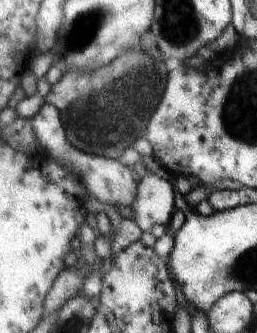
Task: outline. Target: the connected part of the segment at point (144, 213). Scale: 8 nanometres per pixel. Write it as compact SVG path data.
M157 175L144 176L137 185L136 199L132 204L137 226L142 231L151 231L153 225L172 227L177 219L175 192L168 179Z

